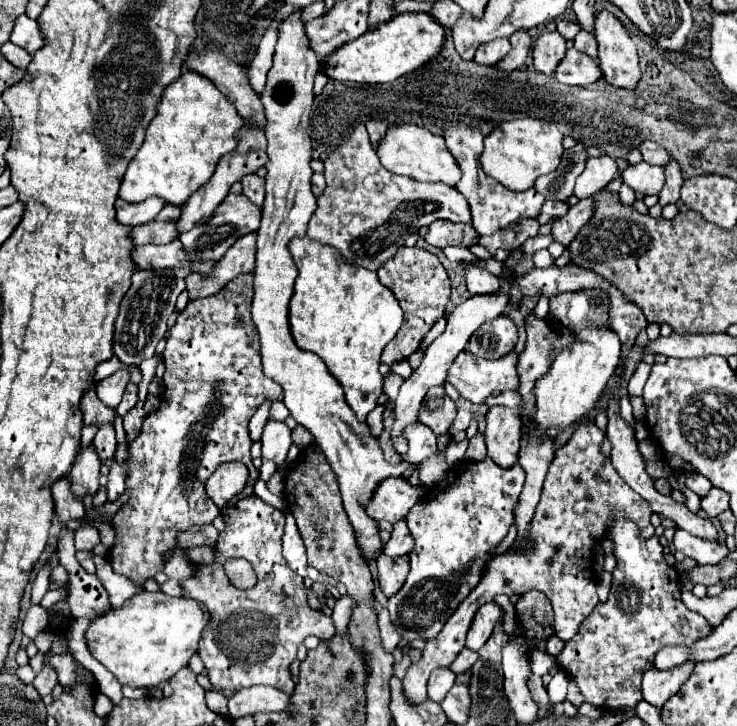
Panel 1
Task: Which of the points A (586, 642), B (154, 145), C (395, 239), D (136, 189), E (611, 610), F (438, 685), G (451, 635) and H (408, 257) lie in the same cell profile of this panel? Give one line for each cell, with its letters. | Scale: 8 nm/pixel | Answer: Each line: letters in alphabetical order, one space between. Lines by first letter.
A E
B D
C
F
G
H

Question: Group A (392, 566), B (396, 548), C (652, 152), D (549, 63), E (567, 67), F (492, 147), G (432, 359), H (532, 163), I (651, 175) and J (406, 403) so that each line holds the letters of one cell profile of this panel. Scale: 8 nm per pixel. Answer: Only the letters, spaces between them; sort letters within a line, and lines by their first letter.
A
B
C
D
E
F H
G J
I

